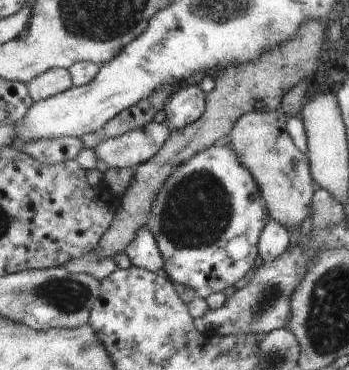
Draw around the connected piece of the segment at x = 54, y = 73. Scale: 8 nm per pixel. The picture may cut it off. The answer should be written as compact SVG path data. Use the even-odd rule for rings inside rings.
M51 68L26 83L26 85L31 99L36 102L51 99L51 97L67 91L73 86L73 82L68 69Z

